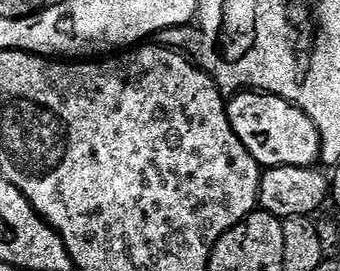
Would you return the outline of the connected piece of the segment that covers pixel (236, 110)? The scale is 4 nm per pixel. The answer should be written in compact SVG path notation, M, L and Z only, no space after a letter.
M245 89L233 94L227 100L226 106L228 120L238 137L238 141L242 141L242 145L246 145L249 153L260 162L261 168L285 167L286 165L316 167L321 162L318 129L314 125L314 121L310 121L310 117L306 117L306 113L294 106L293 103L287 103L285 99L277 95L266 95L263 91Z

